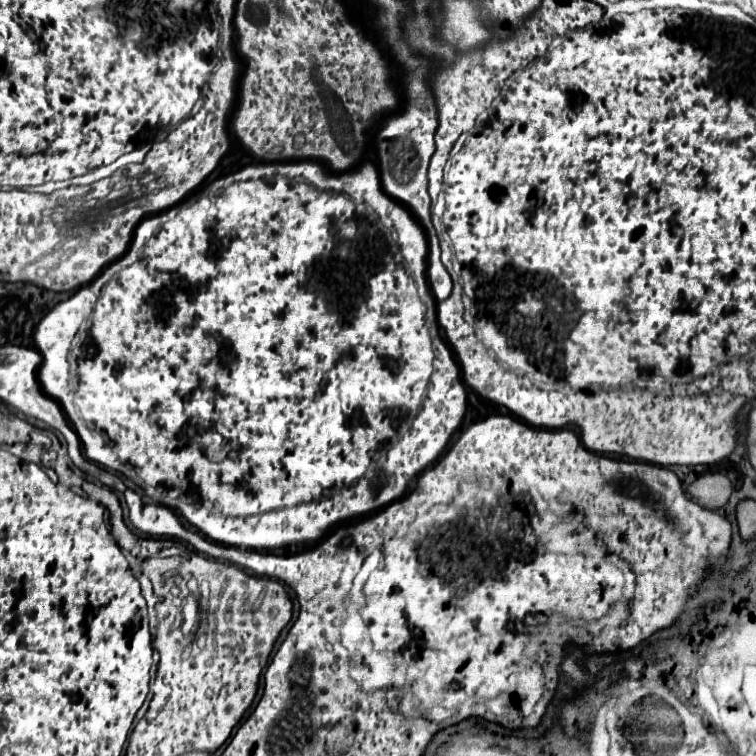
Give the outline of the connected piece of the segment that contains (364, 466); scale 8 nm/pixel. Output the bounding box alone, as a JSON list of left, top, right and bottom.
[33,159,467,551]

